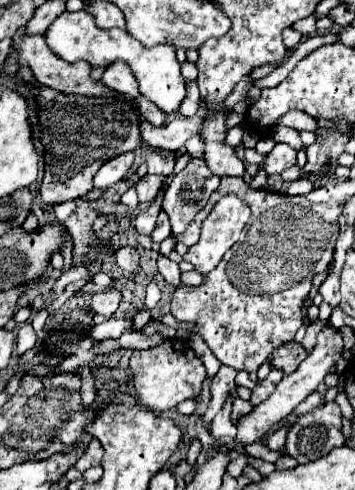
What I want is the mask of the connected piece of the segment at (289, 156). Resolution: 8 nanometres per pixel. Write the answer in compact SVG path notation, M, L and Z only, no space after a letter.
M276 143L276 147L266 155L266 161L264 161L268 175L282 173L292 165L296 165L296 149L286 143Z

